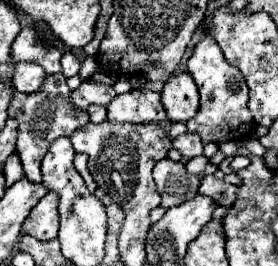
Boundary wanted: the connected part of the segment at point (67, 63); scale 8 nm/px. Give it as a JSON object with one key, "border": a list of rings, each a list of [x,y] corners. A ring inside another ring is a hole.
{"border":[[[66,52],[66,54],[62,56],[62,74],[64,74],[66,78],[70,78],[70,76],[76,76],[78,70],[80,70],[80,60],[78,60],[78,56],[72,54],[72,52]]]}

